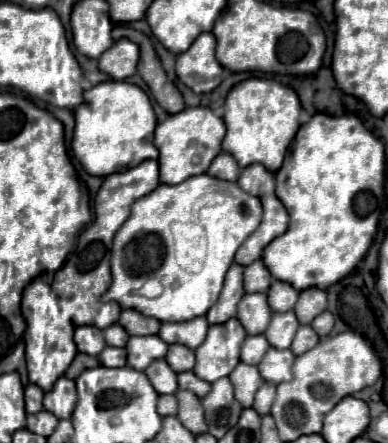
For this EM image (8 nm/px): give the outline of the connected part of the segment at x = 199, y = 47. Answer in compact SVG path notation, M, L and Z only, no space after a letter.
M212 33L200 35L190 51L176 59L176 75L194 93L210 93L222 83L224 67L216 59L216 39Z

